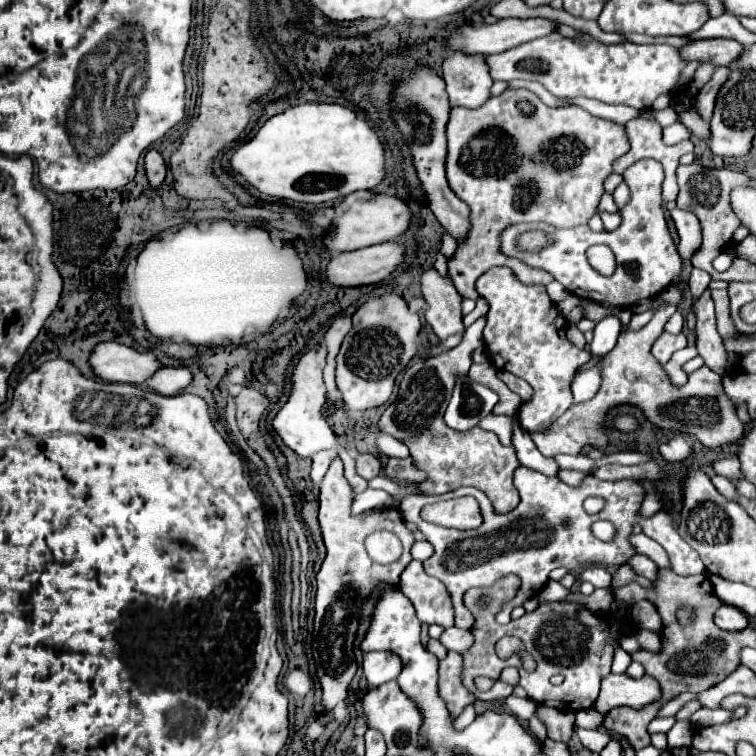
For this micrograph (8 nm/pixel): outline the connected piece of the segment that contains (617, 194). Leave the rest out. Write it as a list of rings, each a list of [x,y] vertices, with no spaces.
[[[622,182],[613,192],[613,198],[618,208],[621,209],[630,199],[630,190],[626,183]]]

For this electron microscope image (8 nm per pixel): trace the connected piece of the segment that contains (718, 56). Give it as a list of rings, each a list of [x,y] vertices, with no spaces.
[[[702,39],[702,41],[692,41],[680,47],[678,51],[686,63],[698,61],[698,63],[712,63],[714,67],[722,67],[738,59],[742,51],[740,47],[742,43],[734,39]]]

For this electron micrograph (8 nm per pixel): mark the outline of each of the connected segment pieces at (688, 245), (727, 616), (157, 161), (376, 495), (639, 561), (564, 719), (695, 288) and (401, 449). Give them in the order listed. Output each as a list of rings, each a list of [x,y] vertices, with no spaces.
[[[682,209],[670,211],[670,217],[680,235],[678,253],[682,259],[690,259],[690,255],[700,247],[700,223],[692,213],[682,211]]]
[[[722,605],[716,613],[714,613],[714,623],[720,627],[720,629],[726,629],[726,631],[740,631],[748,625],[748,617],[732,607],[732,605]]]
[[[148,151],[144,157],[144,169],[146,169],[146,177],[150,187],[160,187],[160,183],[166,177],[166,163],[162,159],[162,155],[158,151]]]
[[[367,488],[365,491],[354,495],[352,515],[358,515],[379,505],[391,507],[393,505],[393,498],[384,490]]]
[[[632,555],[628,561],[626,561],[640,577],[646,577],[650,581],[656,581],[658,577],[658,565],[654,561],[650,561],[648,557],[644,555]]]
[[[540,705],[538,707],[538,715],[546,723],[550,739],[568,743],[575,722],[574,711],[560,711],[560,709],[554,709],[554,707],[542,707]]]
[[[692,269],[692,275],[690,275],[690,281],[688,281],[688,289],[692,293],[692,299],[700,297],[700,293],[704,293],[704,289],[708,287],[708,273],[702,271],[702,269]]]
[[[380,435],[376,443],[378,443],[378,451],[380,451],[382,457],[406,459],[406,457],[410,455],[410,453],[408,453],[408,447],[406,447],[402,441],[398,441],[398,439],[390,437],[390,435]]]

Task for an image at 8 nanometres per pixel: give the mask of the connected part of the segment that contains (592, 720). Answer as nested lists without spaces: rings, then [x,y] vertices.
[[[594,709],[578,711],[578,713],[576,713],[576,727],[582,727],[582,729],[596,729],[600,723],[602,723],[602,715],[596,713]]]

